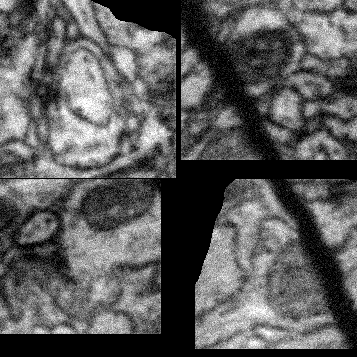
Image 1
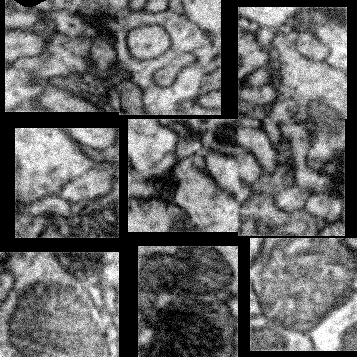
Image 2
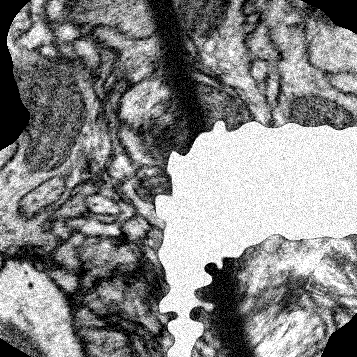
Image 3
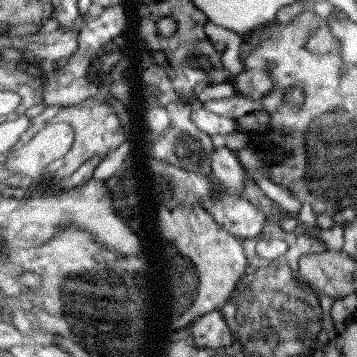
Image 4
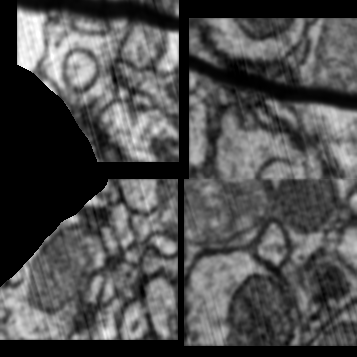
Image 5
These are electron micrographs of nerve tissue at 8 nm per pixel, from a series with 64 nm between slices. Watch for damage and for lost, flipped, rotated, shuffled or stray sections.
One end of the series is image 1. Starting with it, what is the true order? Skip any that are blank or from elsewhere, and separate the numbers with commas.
1, 3, 4, 5, 2

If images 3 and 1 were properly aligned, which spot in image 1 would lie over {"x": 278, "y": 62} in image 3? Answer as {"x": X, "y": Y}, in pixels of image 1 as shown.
{"x": 248, "y": 330}

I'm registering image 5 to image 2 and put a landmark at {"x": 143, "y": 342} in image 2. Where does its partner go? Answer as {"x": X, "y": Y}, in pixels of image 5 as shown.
{"x": 315, "y": 313}

